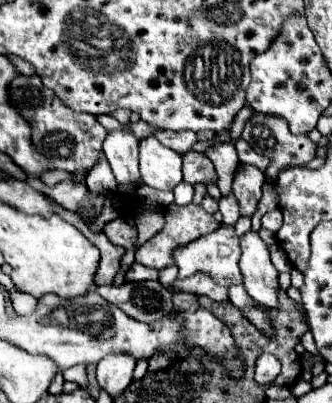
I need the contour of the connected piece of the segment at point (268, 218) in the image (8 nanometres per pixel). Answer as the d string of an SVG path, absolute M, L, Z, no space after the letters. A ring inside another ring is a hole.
M276 208L272 212L266 212L262 216L262 228L270 230L270 232L278 232L278 228L282 226L282 212Z

